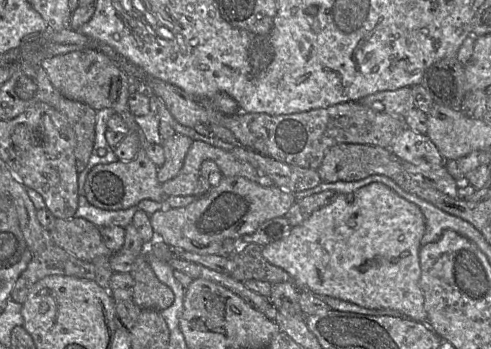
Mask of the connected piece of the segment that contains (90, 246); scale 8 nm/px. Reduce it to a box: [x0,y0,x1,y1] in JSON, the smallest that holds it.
[49,218,113,261]

